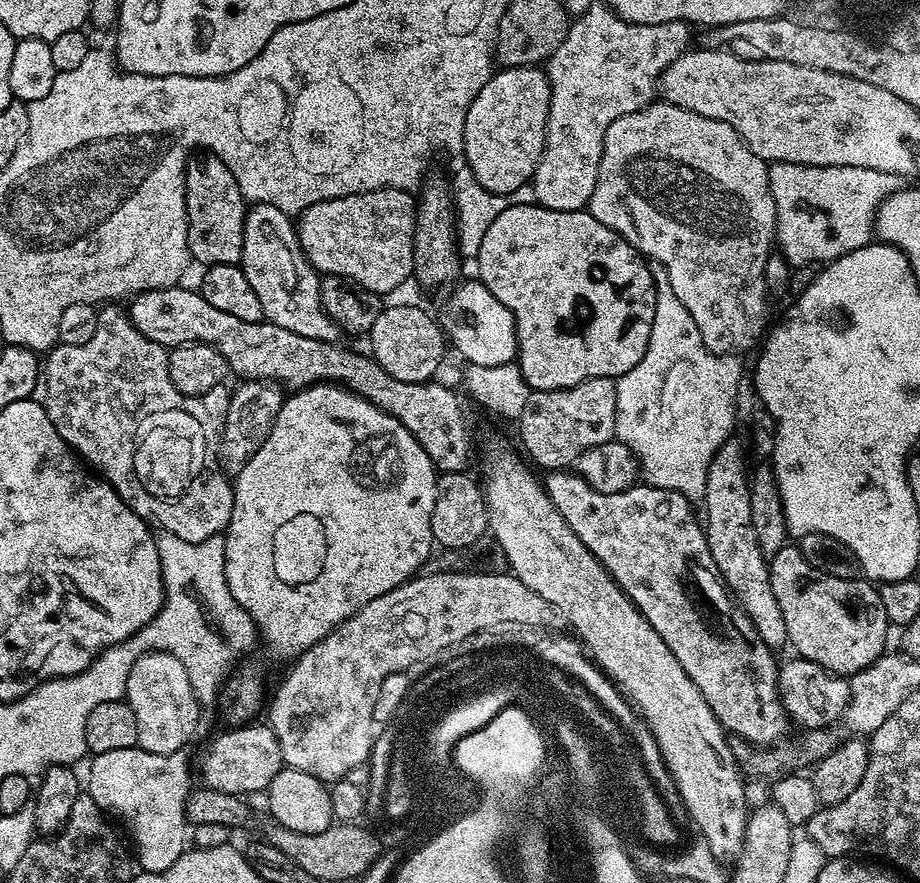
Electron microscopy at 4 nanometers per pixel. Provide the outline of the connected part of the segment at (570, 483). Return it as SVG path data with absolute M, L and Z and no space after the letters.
M552 470L545 476L548 477L543 477L544 489L554 506L558 506L562 518L566 518L570 530L574 530L582 546L586 546L586 550L598 558L598 562L631 598L632 605L642 613L646 622L658 630L662 642L666 642L674 658L682 662L682 670L686 670L694 686L702 690L702 698L706 698L710 710L714 710L720 719L720 725L734 736L736 734L752 744L760 744L756 746L772 746L783 741L790 717L780 701L777 653L766 642L762 642L744 609L724 587L724 581L707 563L704 565L696 557L703 557L707 553L708 538L705 525L698 519L697 509L696 512L692 509L695 508L693 501L674 490L653 488L651 484L643 482L633 484L624 492L602 494L572 470Z

